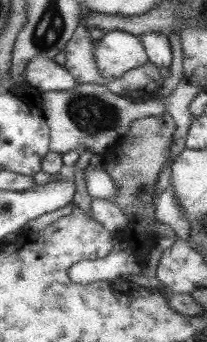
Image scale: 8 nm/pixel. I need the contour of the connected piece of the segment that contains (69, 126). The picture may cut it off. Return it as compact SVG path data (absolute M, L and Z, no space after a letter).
M90 83L77 84L68 90L43 92L41 107L50 133L50 150L60 154L90 150L94 157L100 157L117 138L126 135L132 121L166 114L161 99L136 102L110 92L103 84Z

